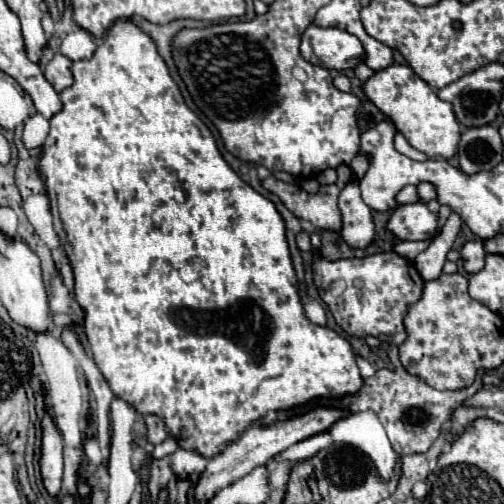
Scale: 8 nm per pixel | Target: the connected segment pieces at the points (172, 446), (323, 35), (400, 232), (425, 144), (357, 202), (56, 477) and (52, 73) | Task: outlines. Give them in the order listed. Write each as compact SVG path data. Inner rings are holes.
M169 435L161 444L155 446L153 452L150 454L150 459L162 458L173 454L175 450L179 450L179 440L175 436Z
M311 24L301 38L301 56L329 70L347 70L363 60L361 42L339 28L321 28Z
M423 202L397 206L387 220L387 230L399 240L427 240L437 230L437 216Z
M391 64L377 70L363 84L363 92L391 122L395 122L395 128L419 152L427 154L429 158L451 158L457 152L461 126L455 120L451 104L439 100L437 94L407 64Z
M349 182L339 194L339 210L343 218L341 236L351 248L365 248L371 244L375 226L371 220L371 208L361 200L357 182Z
M47 414L43 418L41 476L47 492L51 496L57 496L61 488L61 476L63 476L63 438Z
M55 54L53 60L45 66L45 70L43 70L45 78L49 80L49 84L57 92L61 92L63 88L73 84L73 76L71 76L69 68L71 68L71 60L67 56L63 56L63 54Z

